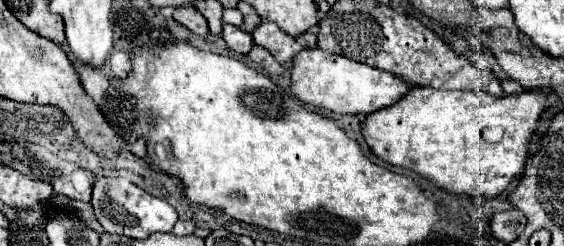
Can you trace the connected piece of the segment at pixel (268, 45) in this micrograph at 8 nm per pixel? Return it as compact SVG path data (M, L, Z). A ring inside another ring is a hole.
M262 22L254 32L252 32L252 38L254 38L254 44L258 46L264 46L266 50L272 52L272 56L276 58L276 62L288 66L292 64L294 56L304 50L304 46L300 44L298 38L282 32L276 24L272 22Z

